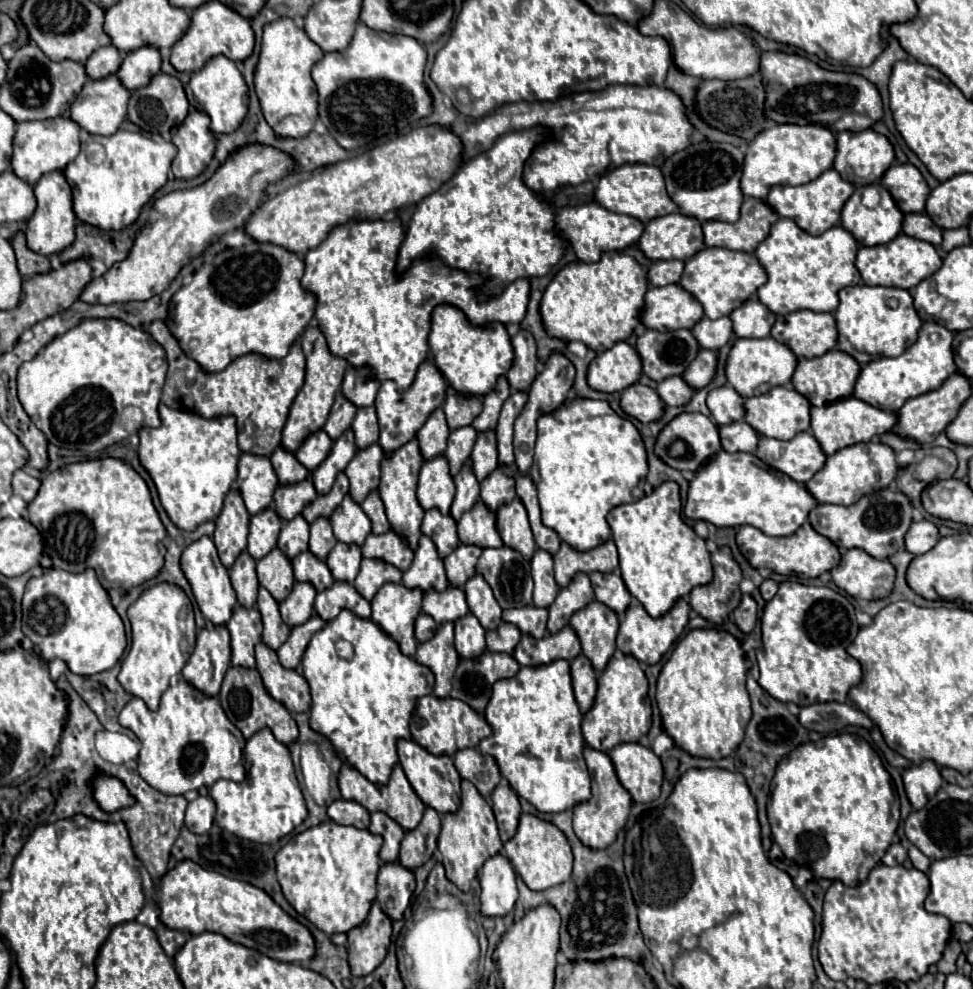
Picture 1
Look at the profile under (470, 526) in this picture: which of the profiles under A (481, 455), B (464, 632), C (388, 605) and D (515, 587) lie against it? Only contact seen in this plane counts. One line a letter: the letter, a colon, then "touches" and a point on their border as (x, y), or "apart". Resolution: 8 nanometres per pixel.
A: apart
B: apart
C: apart
D: touches (493, 547)

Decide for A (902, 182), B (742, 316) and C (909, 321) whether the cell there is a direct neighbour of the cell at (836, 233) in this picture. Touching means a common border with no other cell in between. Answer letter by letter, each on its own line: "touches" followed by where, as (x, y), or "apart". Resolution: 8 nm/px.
A: apart
B: touches (765, 305)
C: touches (840, 290)

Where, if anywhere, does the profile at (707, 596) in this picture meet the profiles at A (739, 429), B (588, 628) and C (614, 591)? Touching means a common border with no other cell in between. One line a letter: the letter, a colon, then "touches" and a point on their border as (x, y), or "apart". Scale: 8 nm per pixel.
A: apart
B: apart
C: apart

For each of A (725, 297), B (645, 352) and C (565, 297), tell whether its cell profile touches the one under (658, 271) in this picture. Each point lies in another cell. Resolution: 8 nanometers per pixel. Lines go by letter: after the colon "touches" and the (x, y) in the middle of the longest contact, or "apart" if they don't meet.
A: touches (682, 273)
B: apart
C: touches (647, 277)

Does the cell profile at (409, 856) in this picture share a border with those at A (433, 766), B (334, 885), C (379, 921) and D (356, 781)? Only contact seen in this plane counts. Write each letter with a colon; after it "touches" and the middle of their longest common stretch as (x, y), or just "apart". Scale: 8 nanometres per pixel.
A: touches (434, 808)
B: apart
C: apart
D: touches (418, 822)

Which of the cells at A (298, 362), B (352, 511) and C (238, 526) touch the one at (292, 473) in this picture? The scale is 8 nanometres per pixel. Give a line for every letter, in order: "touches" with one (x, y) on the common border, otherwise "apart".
A: touches (273, 449)
B: apart
C: apart

